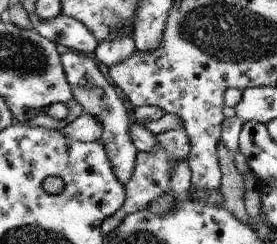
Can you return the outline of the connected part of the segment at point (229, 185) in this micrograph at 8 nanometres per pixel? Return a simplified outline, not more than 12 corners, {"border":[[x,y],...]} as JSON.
{"border":[[218,143],[222,204],[238,221],[256,228],[244,207],[246,188],[234,154]]}

